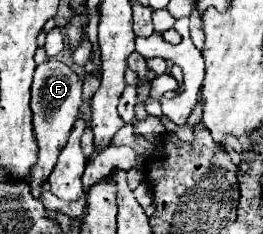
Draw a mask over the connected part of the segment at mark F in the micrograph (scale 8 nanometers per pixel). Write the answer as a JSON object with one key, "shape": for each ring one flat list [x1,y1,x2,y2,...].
{"shape":[[46,59,44,63,36,65,34,83,32,83,32,103,30,103,32,119,34,119,34,133,36,133,36,141,40,147,38,161,34,163,30,171,30,189,34,197,40,195,42,183,48,179,52,167,56,165,58,153,68,139,68,133,78,115,80,103,82,103,82,79,78,73,74,73,66,63,56,61,56,59]]}

